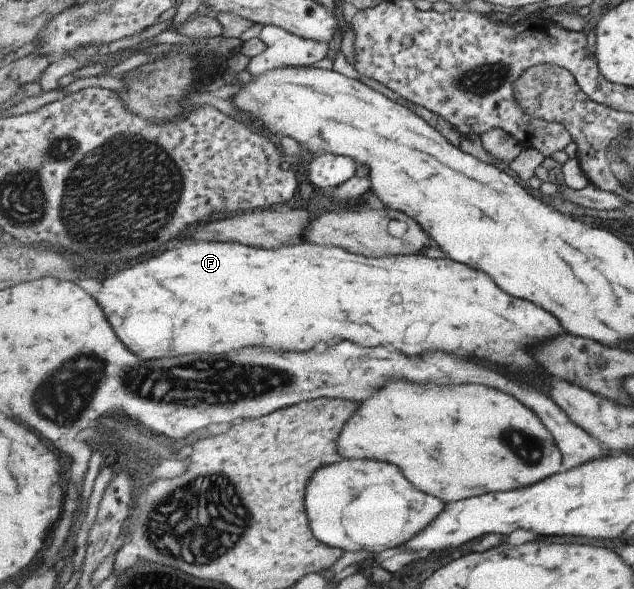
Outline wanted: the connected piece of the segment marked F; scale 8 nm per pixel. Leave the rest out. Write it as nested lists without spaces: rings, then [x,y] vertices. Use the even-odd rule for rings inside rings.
[[[184,241],[179,248],[173,249],[173,251],[167,251],[167,253],[163,253],[163,255],[159,255],[159,257],[155,257],[155,259],[149,259],[149,261],[143,261],[143,263],[137,263],[137,265],[133,265],[133,267],[129,267],[129,269],[125,269],[123,273],[119,271],[119,273],[115,273],[115,275],[111,275],[107,279],[101,283],[101,287],[99,288],[99,293],[96,295],[95,299],[100,305],[101,308],[104,309],[104,313],[108,317],[108,321],[112,324],[116,335],[120,337],[121,340],[124,341],[124,345],[127,348],[131,348],[133,352],[136,352],[137,355],[141,356],[145,360],[161,360],[162,358],[171,358],[171,357],[178,357],[179,355],[187,355],[187,353],[229,353],[229,351],[237,351],[237,349],[243,349],[243,347],[253,347],[253,345],[259,345],[259,347],[277,347],[277,349],[289,349],[289,351],[307,351],[307,349],[311,349],[311,347],[315,347],[319,341],[325,341],[325,343],[329,343],[329,345],[333,345],[335,341],[341,341],[341,339],[353,339],[355,343],[361,343],[361,345],[369,345],[369,347],[377,347],[377,345],[389,345],[389,343],[393,343],[393,347],[401,347],[401,351],[409,351],[409,355],[421,355],[421,353],[425,353],[425,351],[429,351],[429,349],[445,349],[445,351],[453,351],[453,353],[475,353],[475,349],[477,349],[477,357],[479,359],[487,359],[487,361],[495,361],[495,363],[501,363],[501,365],[505,365],[507,363],[507,367],[511,367],[513,371],[519,371],[519,369],[523,369],[523,371],[529,371],[531,367],[535,367],[535,365],[540,365],[538,362],[535,363],[534,353],[531,355],[529,351],[534,347],[531,347],[533,343],[535,346],[539,343],[539,341],[544,342],[549,338],[555,338],[558,335],[562,335],[566,333],[566,330],[563,329],[563,324],[559,323],[559,319],[553,315],[553,313],[549,313],[549,311],[545,311],[545,309],[541,309],[541,307],[537,307],[537,305],[533,305],[531,301],[527,301],[527,299],[517,299],[517,297],[513,297],[513,295],[509,295],[509,293],[505,293],[501,287],[497,287],[497,283],[487,275],[487,273],[483,273],[483,271],[477,271],[477,269],[473,269],[473,267],[469,267],[469,265],[463,265],[463,263],[457,263],[457,261],[453,261],[453,259],[447,258],[429,258],[423,256],[422,254],[412,254],[412,255],[399,255],[399,256],[365,256],[362,254],[355,254],[347,249],[343,250],[341,247],[334,247],[334,246],[321,246],[316,244],[309,244],[307,242],[302,242],[301,244],[294,244],[291,246],[283,246],[279,248],[274,248],[273,250],[267,250],[264,248],[259,248],[256,246],[249,246],[244,244],[239,244],[238,242],[203,242],[203,241]]]

